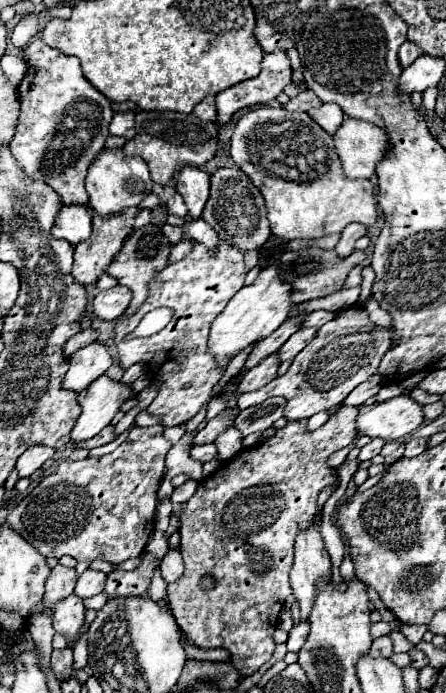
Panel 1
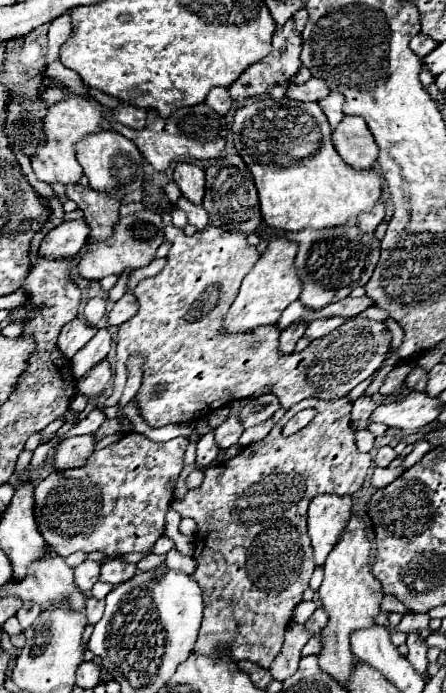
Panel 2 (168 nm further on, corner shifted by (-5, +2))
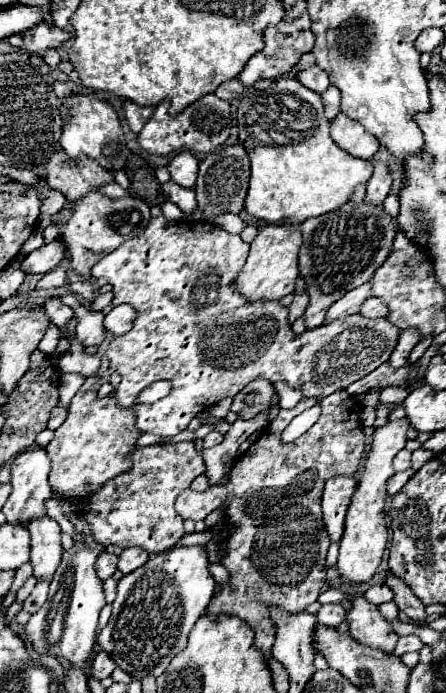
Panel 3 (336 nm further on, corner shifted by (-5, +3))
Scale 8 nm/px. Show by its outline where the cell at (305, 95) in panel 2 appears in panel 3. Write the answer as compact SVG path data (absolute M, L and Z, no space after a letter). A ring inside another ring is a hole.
M310 66L308 70L300 72L298 74L298 82L302 82L308 90L318 92L318 94L322 94L330 86L326 72L322 68L318 68L318 66Z

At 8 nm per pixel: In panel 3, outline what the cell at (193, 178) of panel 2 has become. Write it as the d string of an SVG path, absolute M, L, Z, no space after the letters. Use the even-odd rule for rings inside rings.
M190 152L174 156L174 160L168 164L168 170L176 184L184 188L194 188L194 180L198 178L198 160Z

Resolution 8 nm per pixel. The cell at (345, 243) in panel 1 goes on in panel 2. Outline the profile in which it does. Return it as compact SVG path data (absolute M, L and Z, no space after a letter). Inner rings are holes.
M380 197L378 201L376 201L376 205L374 205L374 209L372 211L366 211L366 213L360 213L356 219L358 219L358 225L360 225L360 229L364 231L364 233L372 233L372 231L376 231L376 227L378 227L378 223L384 219L384 199Z

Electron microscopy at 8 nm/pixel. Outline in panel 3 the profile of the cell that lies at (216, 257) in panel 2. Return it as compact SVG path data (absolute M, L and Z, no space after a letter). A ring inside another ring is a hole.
M158 216L158 218L152 218L146 232L138 238L132 238L128 242L124 242L122 246L118 246L114 252L110 252L106 258L102 258L94 268L92 268L92 276L94 278L106 278L110 284L114 284L114 300L112 304L130 304L134 306L136 310L136 320L134 320L134 326L130 332L122 334L122 336L116 336L112 342L110 342L110 348L108 348L108 358L110 358L110 366L112 370L116 370L120 376L122 376L122 382L118 386L118 394L116 394L116 404L126 408L126 410L132 410L136 414L136 424L138 424L138 430L140 432L150 432L150 434L156 434L156 436L174 436L182 430L186 430L186 426L190 424L190 420L204 412L206 408L214 406L216 402L220 402L222 398L226 396L236 396L246 384L250 384L252 380L258 380L258 378L264 378L268 382L286 382L290 388L294 390L300 390L304 396L314 396L316 400L322 400L326 396L330 396L332 392L338 392L338 390L344 390L348 388L352 382L364 378L366 374L370 374L372 370L376 370L380 364L384 364L392 350L396 348L398 344L398 336L400 336L400 330L394 328L394 324L390 324L386 318L364 318L360 314L352 314L344 320L334 320L332 324L324 324L322 328L314 328L314 330L308 330L306 334L300 334L296 336L290 328L290 324L286 322L286 316L288 316L288 308L282 308L278 302L270 302L270 304L246 304L248 300L236 292L232 288L232 284L236 282L236 276L238 272L242 270L244 262L246 262L246 256L250 252L250 244L246 244L238 234L230 234L222 228L218 228L216 224L206 224L206 222L182 222L182 224L176 224L176 222L166 222L164 216ZM164 378L170 378L172 382L172 392L170 396L154 402L154 404L136 404L136 396L142 388L146 388L146 384L152 384L156 380L164 380Z

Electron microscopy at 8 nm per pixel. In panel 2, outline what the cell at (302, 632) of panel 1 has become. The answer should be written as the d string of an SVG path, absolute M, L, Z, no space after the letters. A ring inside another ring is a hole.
M318 607L314 611L314 615L306 621L306 629L310 629L312 635L316 635L316 633L320 633L326 627L326 623L328 623L328 615L326 615L326 611L322 607Z

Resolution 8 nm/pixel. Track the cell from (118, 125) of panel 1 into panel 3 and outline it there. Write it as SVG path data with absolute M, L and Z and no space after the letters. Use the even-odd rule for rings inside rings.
M124 102L124 114L126 114L126 120L128 120L128 126L132 132L140 132L142 126L148 122L148 118L152 116L154 112L154 106L138 106L134 102Z

